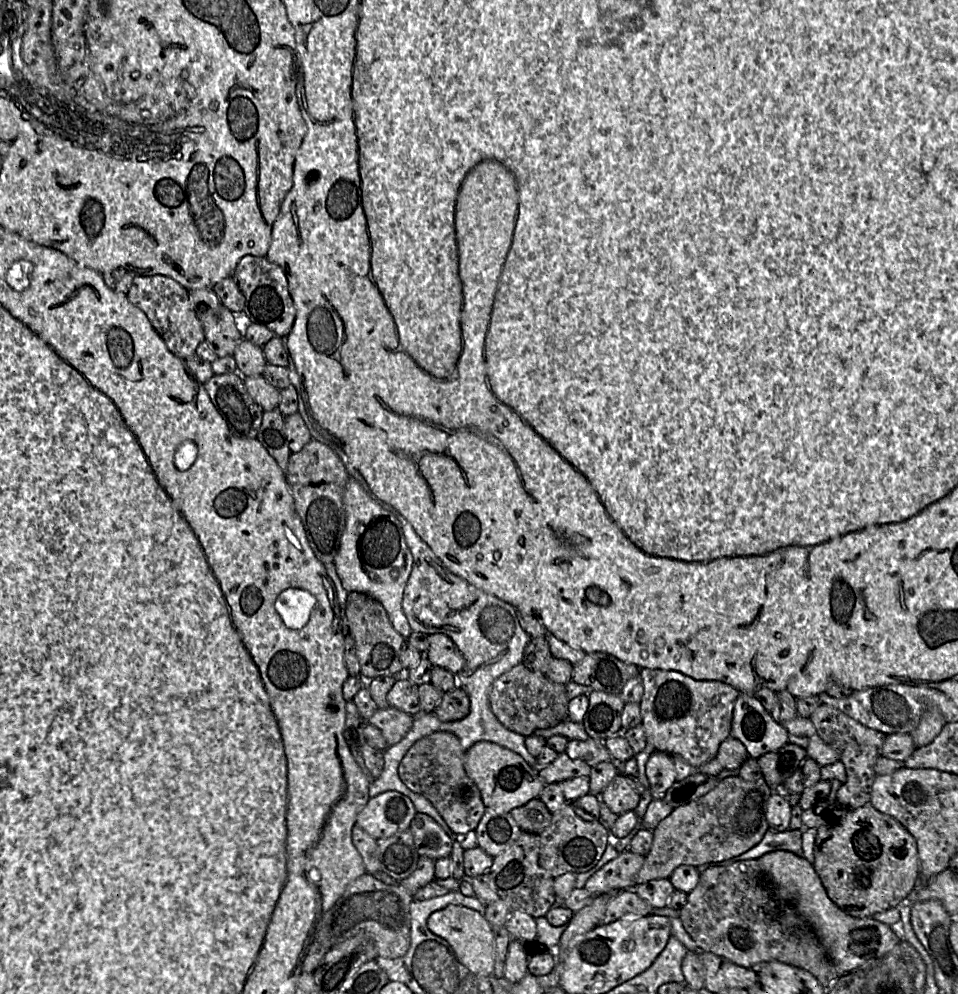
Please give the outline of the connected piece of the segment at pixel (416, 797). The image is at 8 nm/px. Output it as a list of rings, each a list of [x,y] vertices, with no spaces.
[[[398,513],[394,514],[397,520],[401,523],[406,544],[413,557],[412,570],[403,592],[402,610],[412,631],[424,634],[444,634],[453,641],[453,643],[463,654],[465,665],[461,671],[454,675],[456,676],[458,687],[463,689],[469,696],[470,712],[461,720],[449,722],[440,721],[434,715],[434,713],[421,713],[418,716],[414,716],[413,725],[404,738],[397,744],[388,746],[387,749],[383,751],[383,770],[378,778],[371,780],[369,783],[369,799],[386,791],[398,791],[412,801],[417,812],[429,815],[442,827],[442,829],[449,837],[454,839],[455,834],[450,830],[432,803],[424,796],[411,791],[402,783],[398,776],[399,763],[407,753],[408,749],[417,740],[435,732],[450,732],[458,737],[464,750],[469,749],[476,742],[489,741],[517,753],[532,768],[534,768],[536,771],[539,771],[540,765],[537,764],[536,758],[527,751],[524,745],[525,736],[513,732],[503,726],[492,712],[489,703],[489,691],[491,685],[500,675],[522,662],[524,649],[531,637],[521,628],[514,606],[503,600],[500,600],[491,594],[484,592],[481,589],[476,588],[463,578],[449,571],[440,561],[440,559],[433,553],[431,548],[423,540],[421,540],[421,538],[413,529],[412,525],[407,522],[402,515]]]

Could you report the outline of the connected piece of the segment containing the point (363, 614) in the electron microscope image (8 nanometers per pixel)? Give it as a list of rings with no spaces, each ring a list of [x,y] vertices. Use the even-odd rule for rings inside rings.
[[[349,592],[346,600],[345,619],[349,635],[355,641],[360,676],[363,679],[367,681],[382,676],[397,677],[404,672],[400,653],[406,640],[394,629],[381,603],[366,594]]]

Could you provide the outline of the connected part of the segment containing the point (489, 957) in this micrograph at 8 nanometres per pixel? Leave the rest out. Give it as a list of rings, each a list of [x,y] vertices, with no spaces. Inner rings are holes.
[[[448,905],[433,912],[427,920],[429,930],[451,946],[457,959],[471,973],[491,976],[494,969],[494,935],[491,925],[479,912],[462,905]]]

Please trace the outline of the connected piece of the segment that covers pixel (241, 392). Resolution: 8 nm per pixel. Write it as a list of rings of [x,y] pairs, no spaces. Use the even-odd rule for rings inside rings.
[[[239,373],[214,374],[204,387],[234,435],[243,439],[257,437],[264,411],[247,392]]]

